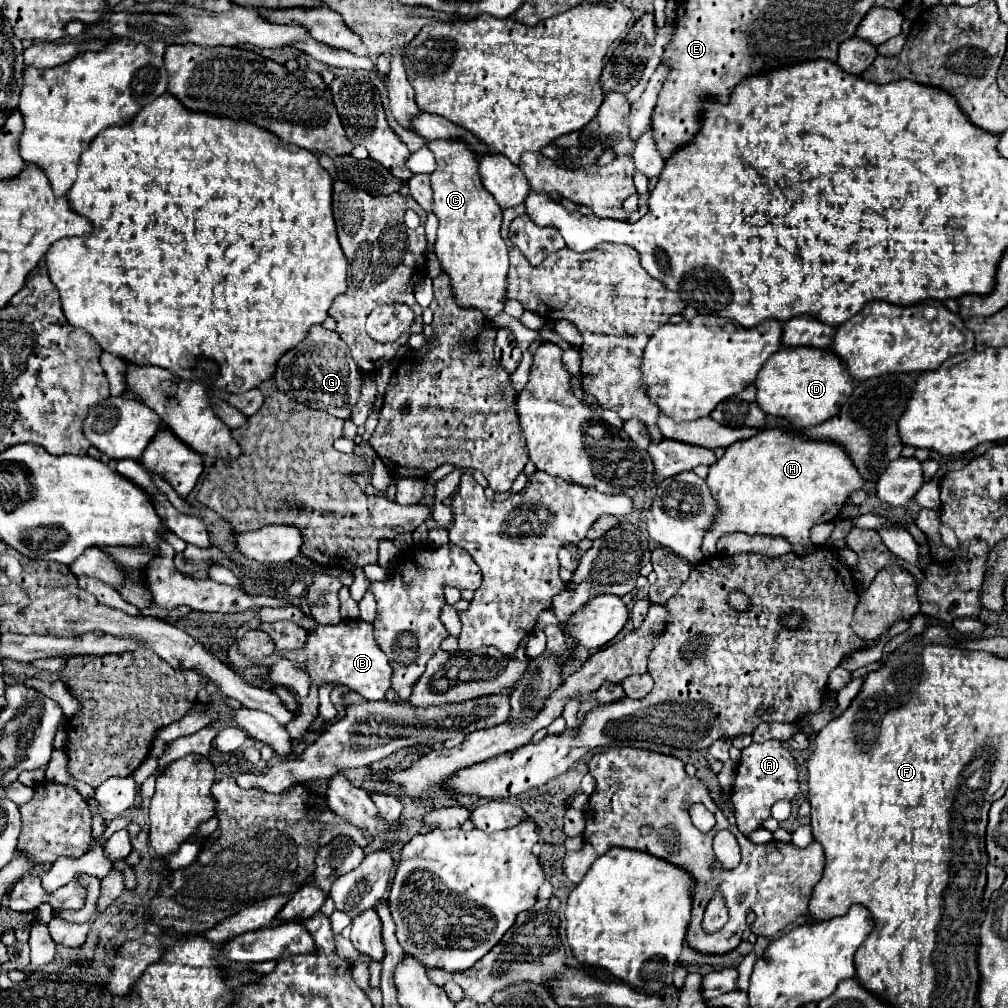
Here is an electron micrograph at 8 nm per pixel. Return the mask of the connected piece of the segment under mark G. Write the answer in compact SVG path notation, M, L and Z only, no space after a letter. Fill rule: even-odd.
M313 325L303 343L279 359L273 379L277 389L295 401L313 409L323 409L345 421L351 419L351 411L361 397L359 365L353 361L345 341L337 335L337 331L329 331L323 325Z

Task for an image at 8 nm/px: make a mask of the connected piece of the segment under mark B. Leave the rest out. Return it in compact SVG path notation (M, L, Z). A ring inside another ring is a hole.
M361 619L341 621L337 625L321 625L309 633L305 649L291 651L285 657L299 665L307 663L311 685L323 685L331 681L343 683L363 695L367 701L381 701L391 687L391 663L373 637L373 625Z

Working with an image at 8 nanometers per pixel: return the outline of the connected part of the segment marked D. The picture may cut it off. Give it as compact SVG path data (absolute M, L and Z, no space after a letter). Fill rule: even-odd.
M781 347L759 371L755 379L757 403L767 415L783 417L799 429L819 425L847 401L855 389L855 379L847 373L847 365L829 349L815 347Z

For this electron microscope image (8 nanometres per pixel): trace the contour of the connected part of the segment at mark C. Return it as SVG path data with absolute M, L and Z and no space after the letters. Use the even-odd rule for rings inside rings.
M433 139L427 149L435 153L437 169L431 173L435 193L433 213L439 219L435 253L443 271L451 277L451 287L459 303L477 307L485 317L493 319L501 313L505 301L505 277L509 269L507 245L501 237L503 209L483 187L479 175L479 157L463 139Z

